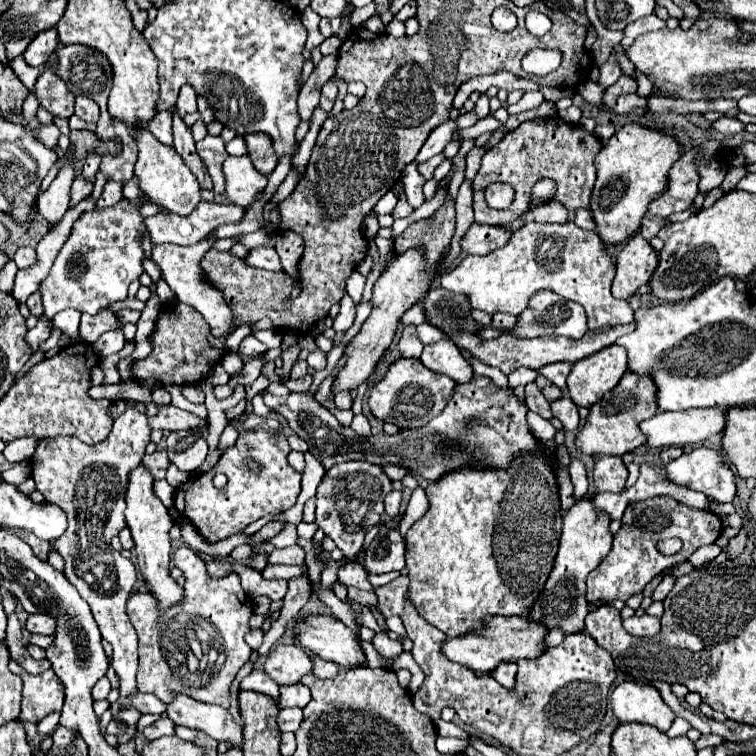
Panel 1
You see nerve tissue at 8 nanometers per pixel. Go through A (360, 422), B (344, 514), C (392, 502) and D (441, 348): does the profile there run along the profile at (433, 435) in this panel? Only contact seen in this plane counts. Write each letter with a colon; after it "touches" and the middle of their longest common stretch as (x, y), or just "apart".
A: touches (357, 434)
B: touches (355, 460)
C: apart
D: touches (466, 381)

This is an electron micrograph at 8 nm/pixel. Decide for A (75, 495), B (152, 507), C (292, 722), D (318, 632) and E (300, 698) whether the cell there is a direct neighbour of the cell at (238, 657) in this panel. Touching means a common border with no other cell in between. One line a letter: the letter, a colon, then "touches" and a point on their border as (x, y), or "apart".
A: touches (137, 639)
B: touches (168, 607)
C: apart
D: apart
E: apart

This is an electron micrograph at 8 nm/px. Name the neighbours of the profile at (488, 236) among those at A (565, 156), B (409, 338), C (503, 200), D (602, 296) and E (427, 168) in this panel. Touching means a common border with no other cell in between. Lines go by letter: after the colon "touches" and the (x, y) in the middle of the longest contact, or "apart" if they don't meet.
A: touches (489, 224)
B: apart
C: apart
D: touches (495, 250)
E: apart

